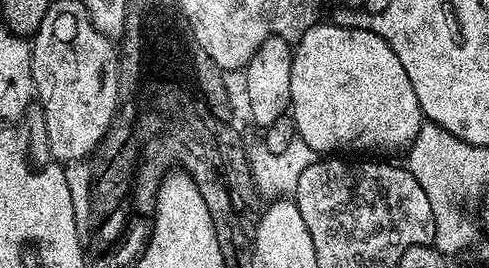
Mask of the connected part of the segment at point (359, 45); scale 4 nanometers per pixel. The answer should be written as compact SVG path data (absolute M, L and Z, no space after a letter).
M319 21L316 22L314 27L308 27L306 31L302 32L298 39L299 44L297 42L294 44L291 56L293 69L291 70L291 105L289 114L295 121L298 138L303 139L305 145L309 145L309 149L313 149L317 153L335 153L338 152L335 151L338 147L351 147L354 143L360 143L363 147L372 147L375 151L401 150L400 152L402 152L404 149L410 148L411 142L417 137L420 127L425 122L423 110L417 101L417 93L405 73L405 65L401 65L401 61L397 61L397 53L393 53L391 46L380 35L374 35L361 29L337 27L331 21L326 21L326 23Z

